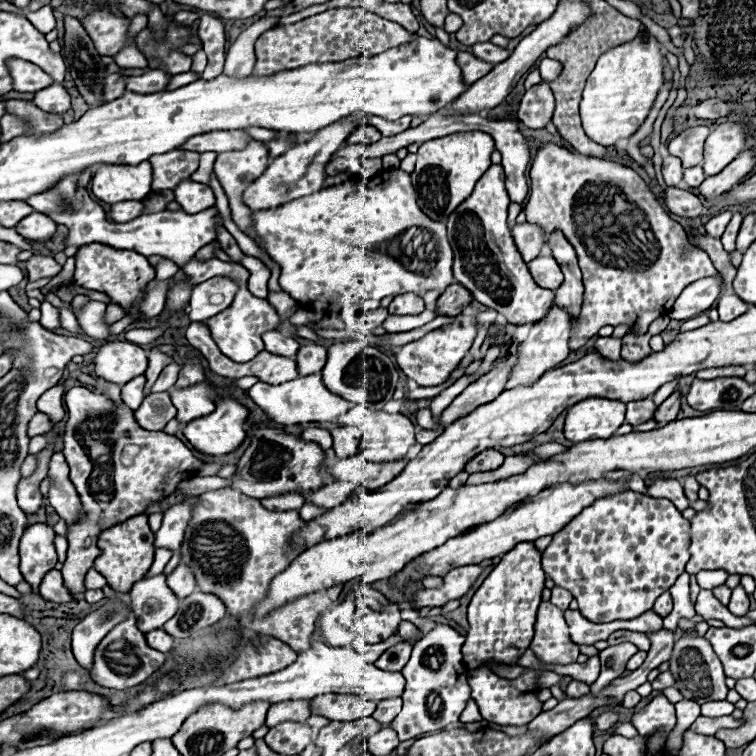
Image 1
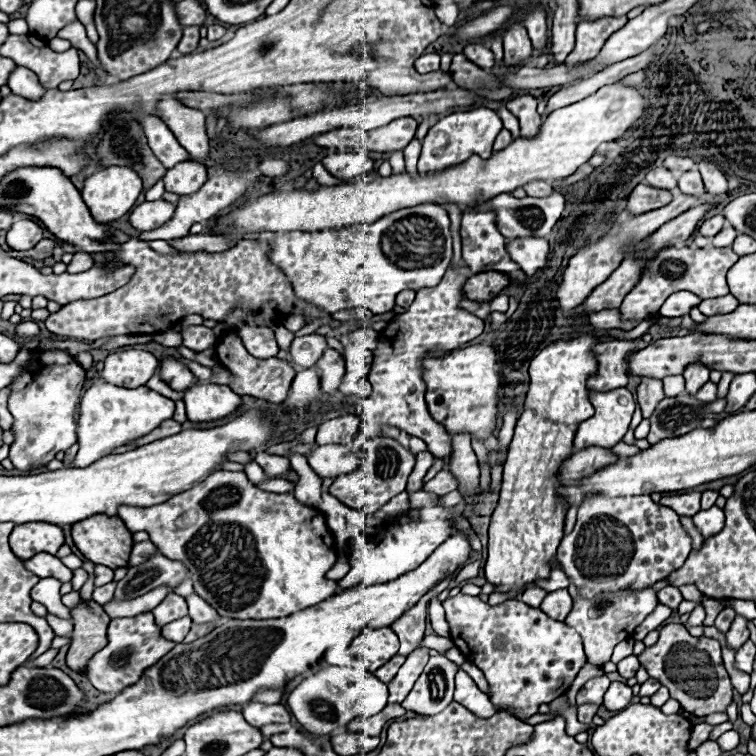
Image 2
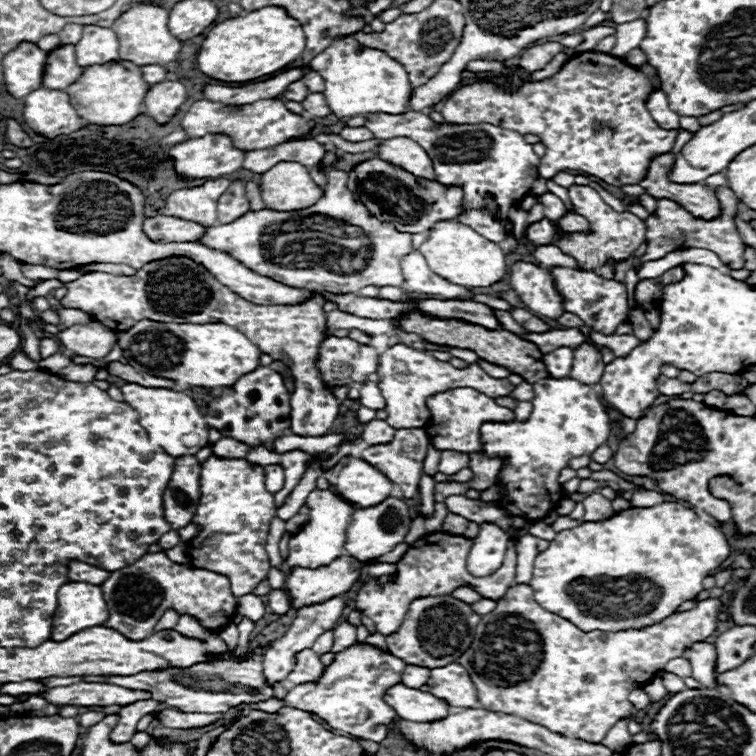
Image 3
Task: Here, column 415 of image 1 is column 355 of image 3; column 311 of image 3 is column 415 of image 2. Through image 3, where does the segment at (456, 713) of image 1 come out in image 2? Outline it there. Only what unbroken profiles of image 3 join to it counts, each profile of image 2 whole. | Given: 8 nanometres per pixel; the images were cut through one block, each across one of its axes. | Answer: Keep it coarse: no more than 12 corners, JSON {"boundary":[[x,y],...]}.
{"boundary":[[432,656],[402,708],[430,716],[452,702],[458,666]]}

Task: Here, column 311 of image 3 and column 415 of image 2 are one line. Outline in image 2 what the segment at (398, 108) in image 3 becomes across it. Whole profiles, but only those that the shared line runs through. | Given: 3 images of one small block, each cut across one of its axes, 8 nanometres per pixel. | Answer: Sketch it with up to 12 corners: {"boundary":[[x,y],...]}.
{"boundary":[[422,54],[414,62],[420,74],[440,70],[438,54]]}

